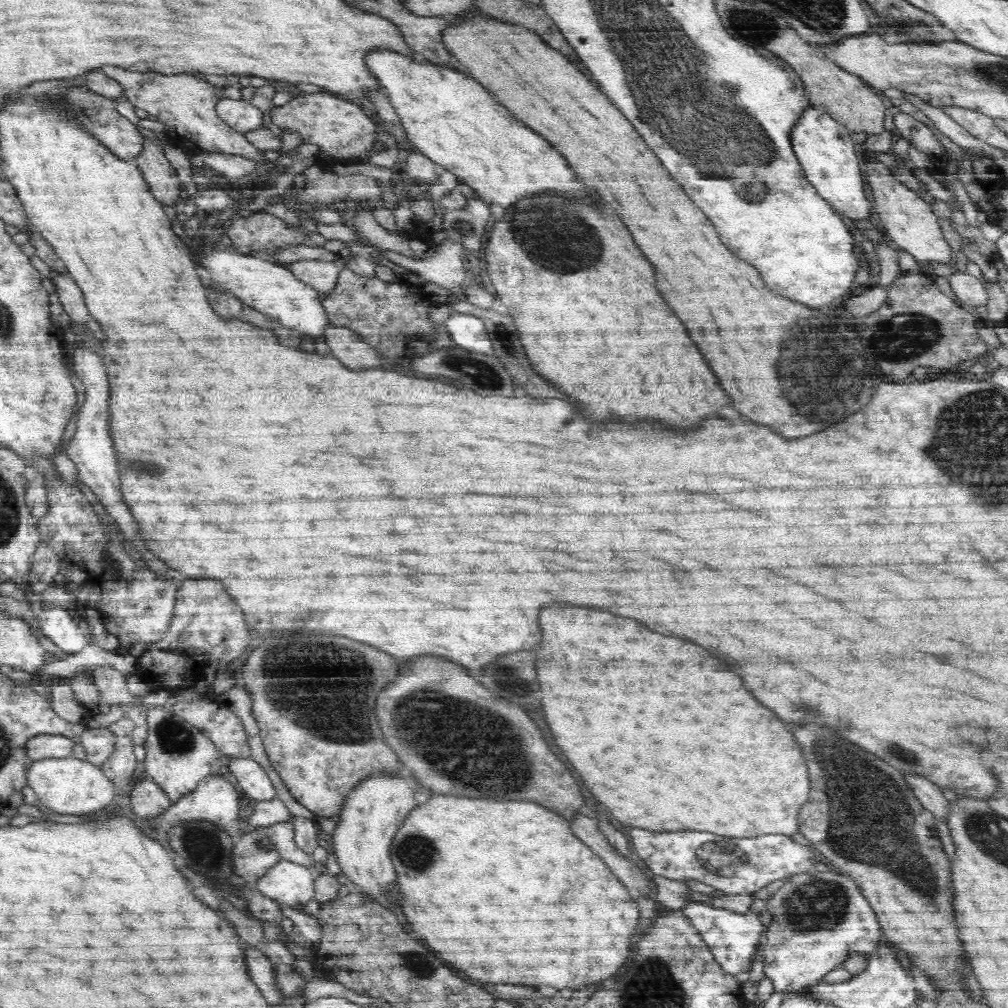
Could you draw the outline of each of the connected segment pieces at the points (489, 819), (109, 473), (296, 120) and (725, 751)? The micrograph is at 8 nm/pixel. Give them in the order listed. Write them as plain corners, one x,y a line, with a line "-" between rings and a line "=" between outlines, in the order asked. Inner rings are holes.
434,794
428,802
414,806
412,812
408,814
408,818
405,818
403,822
404,824
394,835
389,847
389,857
394,864
396,874
398,874
394,896
396,896
396,902
402,910
402,914
406,916
406,922
410,924
410,928
438,952
438,958
442,962
448,962
454,968
464,970
470,978
478,978
484,982
552,984
552,986
560,986
560,988
562,986
580,988
582,984
590,984
590,982
608,978
608,976
616,974
620,964
624,964
624,958
630,954
630,936
634,934
634,926
636,926
636,918
638,918
638,905
634,895
630,896
626,892
627,889
618,882
618,878
612,876
612,872
606,868
606,864
588,846
584,846
578,838
572,836
572,832
568,828
568,820
564,817
560,817
534,802
528,802
528,800
486,800
486,798
468,798
468,796
454,796
454,794
-
496,946
498,948
500,946
522,946
522,966
516,966
516,964
504,960
504,968
502,968
502,966
494,966
490,962
480,960
484,956
484,952
490,956
496,950
=
76,352
78,358
74,358
74,368
76,368
76,376
82,380
84,388
86,388
86,404
80,410
78,416
78,424
76,424
76,434
69,442
65,452
74,461
80,478
87,484
96,495
101,504
105,507
107,514
111,515
117,524
120,524
122,532
126,534
126,538
134,544
136,550
146,554
146,560
142,554
132,552
134,556
141,557
147,566
153,568
156,572
165,572
166,566
160,564
158,560
154,560
148,550
138,544
134,540
134,530
136,524
132,522
132,516
128,514
126,504
122,504
122,496
120,496
120,488
118,488
118,466
116,466
116,456
114,456
114,448
112,448
112,440
108,436
108,416
106,416
106,396
108,396
108,388
106,388
106,372
102,372
102,362
100,358
96,358
96,354
92,352
=
332,92
296,93
293,99
283,106
274,106
271,120
281,129
287,127
300,133
303,142
316,144
327,151
330,159
323,162
328,166
336,162
358,160
358,156
369,150
376,141
380,123
364,114
363,107
=
566,602
544,604
538,612
538,622
540,622
540,630
542,630
542,642
538,644
538,656
536,656
534,666
536,666
536,678
540,682
542,712
544,712
548,730
554,738
556,748
572,764
572,768
580,776
586,790
600,804
606,806
606,810
610,814
610,816
605,814
608,818
616,818
625,826
646,828
658,832
680,830
702,832
702,830
706,830
706,832
714,832
721,837
729,837
731,840
734,837
747,838
769,833
788,837
797,834
798,810
806,802
808,788
810,788
808,772
806,772
806,764
802,760
800,748
794,742
792,734
786,732
784,724
776,718
776,714
772,714
768,708
764,708
752,696
748,696
742,682
738,682
738,676
724,670
724,664
718,662
714,656
710,656
710,652
706,648
702,648
690,640
684,642
678,636
664,636
664,634
652,632
640,620
634,620
634,618
620,618
620,616
612,616
600,608
582,608
582,606
572,606
-
570,650
578,650
578,664
574,664
574,656
570,656
572,654

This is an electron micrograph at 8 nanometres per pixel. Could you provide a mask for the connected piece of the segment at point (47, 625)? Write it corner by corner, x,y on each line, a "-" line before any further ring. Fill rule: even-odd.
66,609
37,611
36,619
38,630
68,655
80,652
88,644
88,637
81,625
74,622

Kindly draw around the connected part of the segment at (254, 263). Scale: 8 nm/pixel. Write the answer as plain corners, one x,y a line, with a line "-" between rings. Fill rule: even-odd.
235,249
218,250
204,256
206,258
201,260
200,270
203,274
211,273
211,279
219,288
234,292
248,306
253,306
284,326
295,329
298,334
322,338
326,329
332,325
320,292
298,280
285,264
272,263
248,253
238,253

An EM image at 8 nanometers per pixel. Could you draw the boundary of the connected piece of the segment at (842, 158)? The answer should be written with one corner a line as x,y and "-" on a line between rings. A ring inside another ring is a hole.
808,108
792,133
793,151
796,153
806,178
815,186
817,193
825,198
839,214
852,220
872,218
874,209
864,190
862,159
855,142
850,137
851,131
841,122
820,108

